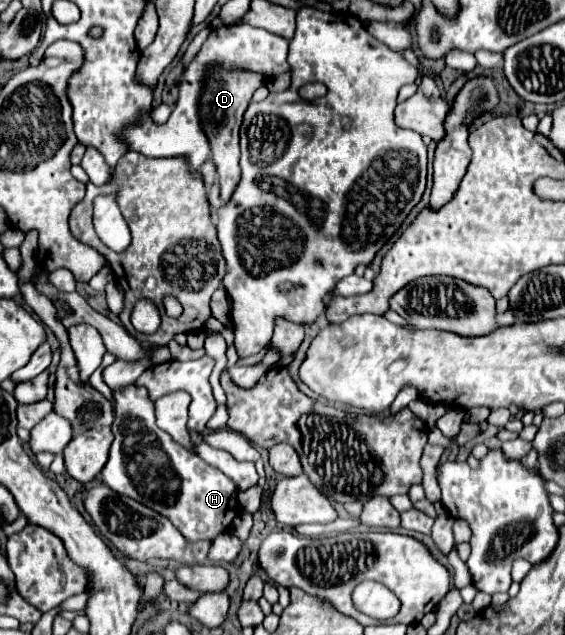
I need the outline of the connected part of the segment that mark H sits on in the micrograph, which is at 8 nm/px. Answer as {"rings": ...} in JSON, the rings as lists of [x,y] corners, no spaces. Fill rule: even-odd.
{"rings":[[[136,383],[124,389],[112,391],[116,419],[112,423],[114,443],[110,447],[110,459],[100,471],[102,483],[112,487],[120,495],[128,495],[156,513],[172,521],[172,525],[190,541],[214,541],[226,533],[238,515],[238,487],[222,471],[202,461],[178,445],[166,431],[156,425],[154,401],[148,397],[148,389]],[[170,503],[170,507],[162,507]]]}

